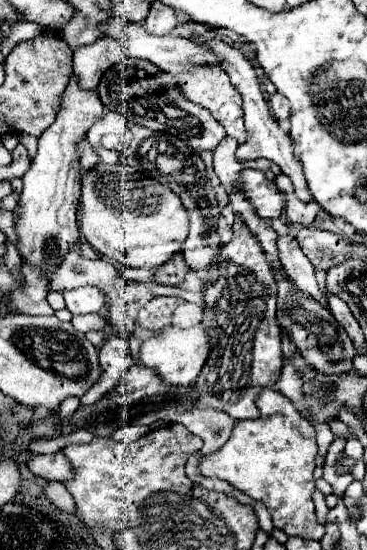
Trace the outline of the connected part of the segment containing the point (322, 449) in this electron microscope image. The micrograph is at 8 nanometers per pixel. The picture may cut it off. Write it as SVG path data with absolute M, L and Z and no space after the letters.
M313 423L315 431L317 431L317 445L319 445L319 453L317 453L317 467L323 467L325 463L325 455L327 455L327 449L333 441L333 433L329 429L329 425L325 423Z

